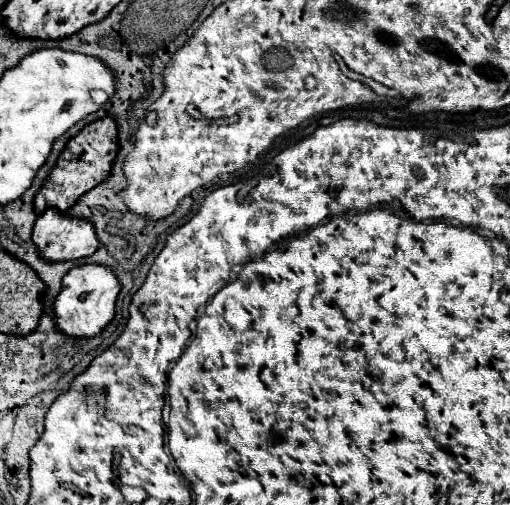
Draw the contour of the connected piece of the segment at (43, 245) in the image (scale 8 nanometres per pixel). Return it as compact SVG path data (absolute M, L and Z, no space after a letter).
M52 208L40 214L34 222L32 242L36 244L40 258L46 262L80 260L92 256L100 246L92 224L72 220Z

